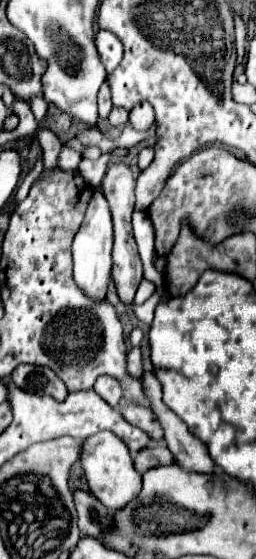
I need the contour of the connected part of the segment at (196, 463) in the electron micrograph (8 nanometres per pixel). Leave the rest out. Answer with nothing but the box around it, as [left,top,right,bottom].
[144,372,216,474]

